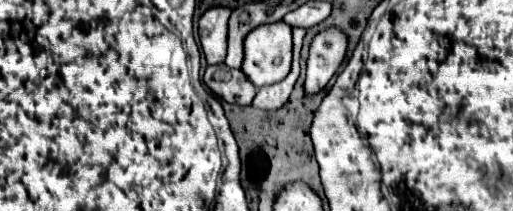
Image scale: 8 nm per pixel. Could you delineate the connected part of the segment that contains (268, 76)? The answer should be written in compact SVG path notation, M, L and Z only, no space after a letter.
M284 21L260 25L258 29L252 29L246 35L242 71L256 87L264 87L264 85L282 81L290 73L290 61L292 61L292 29Z

